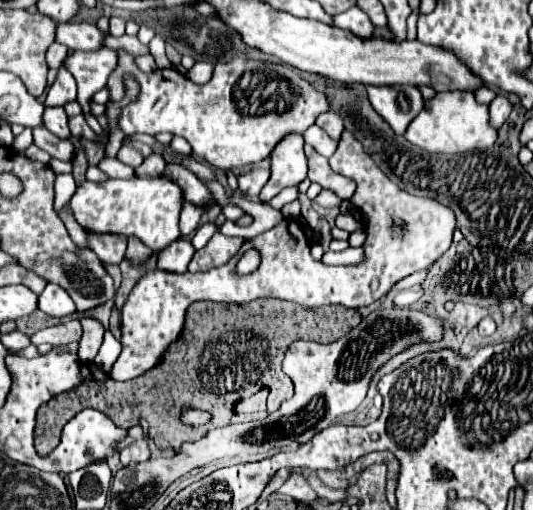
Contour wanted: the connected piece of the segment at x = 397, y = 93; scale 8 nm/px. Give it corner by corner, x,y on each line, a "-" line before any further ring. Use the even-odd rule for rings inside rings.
379,85
367,87
373,109
393,127
397,135
403,135
407,125
417,117
425,99
415,85

